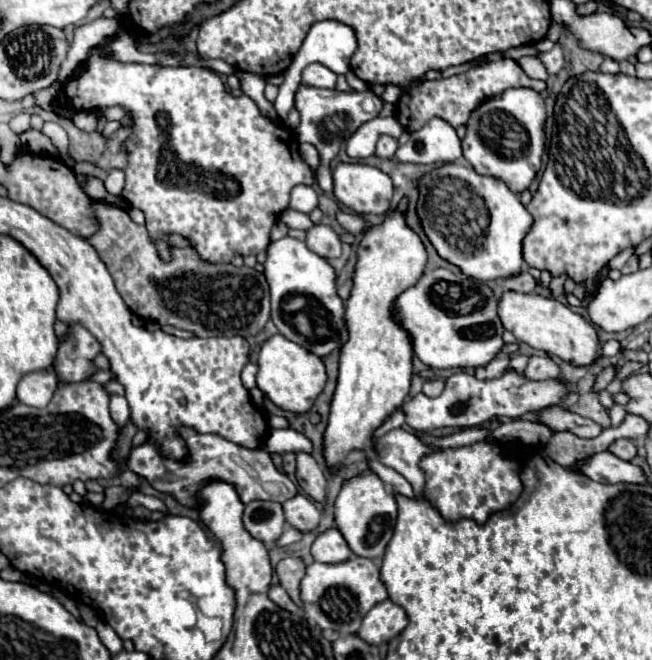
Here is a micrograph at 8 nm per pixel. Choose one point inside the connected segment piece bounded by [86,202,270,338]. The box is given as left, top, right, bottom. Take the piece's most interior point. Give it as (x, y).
(223, 300)

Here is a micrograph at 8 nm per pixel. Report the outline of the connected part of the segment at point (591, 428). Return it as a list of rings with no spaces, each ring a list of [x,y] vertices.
[[[552,406],[552,408],[546,408],[544,412],[540,412],[540,418],[544,424],[548,424],[554,432],[560,432],[560,430],[568,430],[580,438],[596,438],[598,434],[602,434],[602,426],[596,424],[594,420],[588,420],[588,418],[582,418],[574,412],[568,412],[564,408],[558,408],[558,406]]]

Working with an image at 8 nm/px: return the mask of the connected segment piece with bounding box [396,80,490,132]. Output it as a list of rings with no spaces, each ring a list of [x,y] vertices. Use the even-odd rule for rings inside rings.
[[[428,80],[428,88],[408,88],[408,92],[404,92],[408,96],[408,100],[412,100],[414,104],[406,108],[406,104],[396,104],[396,118],[402,124],[402,128],[406,132],[416,132],[424,126],[424,122],[428,122],[430,118],[438,116],[442,120],[446,120],[448,124],[452,124],[454,128],[462,126],[468,122],[472,110],[490,94],[444,94],[442,90],[438,90],[438,84],[442,80]]]

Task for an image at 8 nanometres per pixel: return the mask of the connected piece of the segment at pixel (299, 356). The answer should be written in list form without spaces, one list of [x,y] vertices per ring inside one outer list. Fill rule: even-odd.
[[[274,334],[262,344],[258,354],[258,366],[260,366],[256,376],[258,388],[278,408],[294,414],[306,414],[312,408],[318,394],[324,390],[328,380],[324,360],[318,358],[316,354],[310,354],[310,350],[306,350],[304,346],[284,338],[282,334]]]

